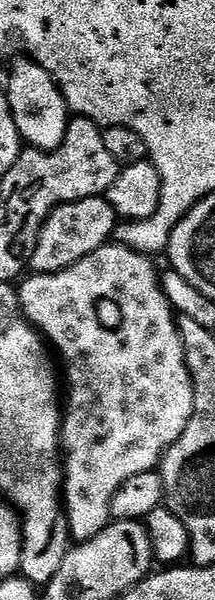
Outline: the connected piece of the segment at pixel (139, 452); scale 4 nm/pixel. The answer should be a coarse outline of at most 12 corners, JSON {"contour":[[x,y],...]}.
{"contour":[[151,257],[27,275],[60,357],[70,535],[155,471],[194,409]]}

